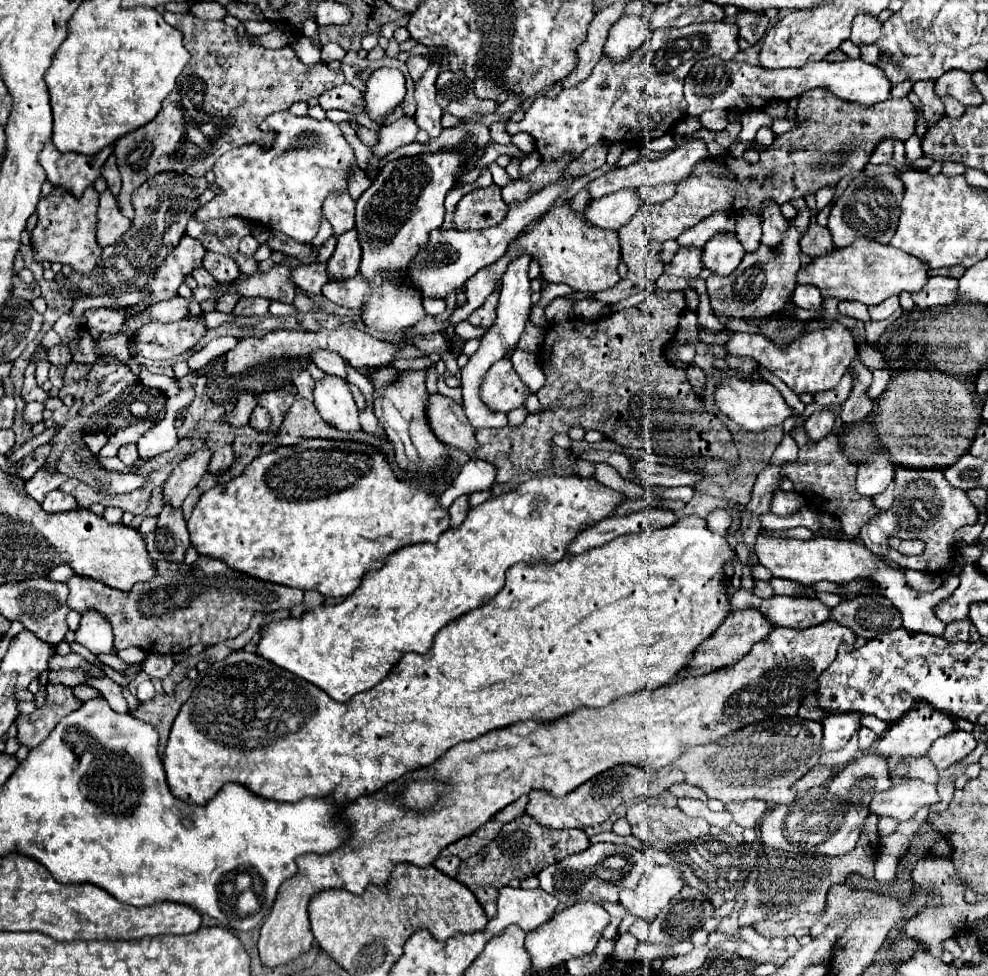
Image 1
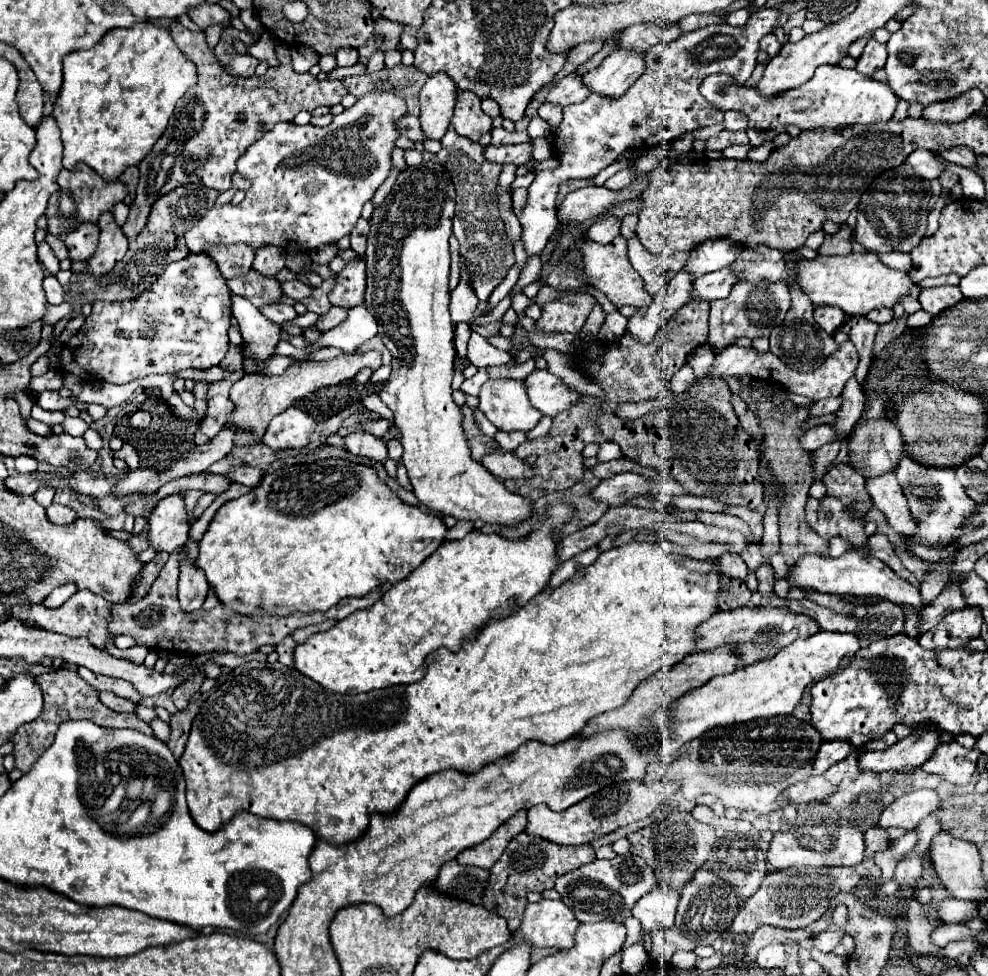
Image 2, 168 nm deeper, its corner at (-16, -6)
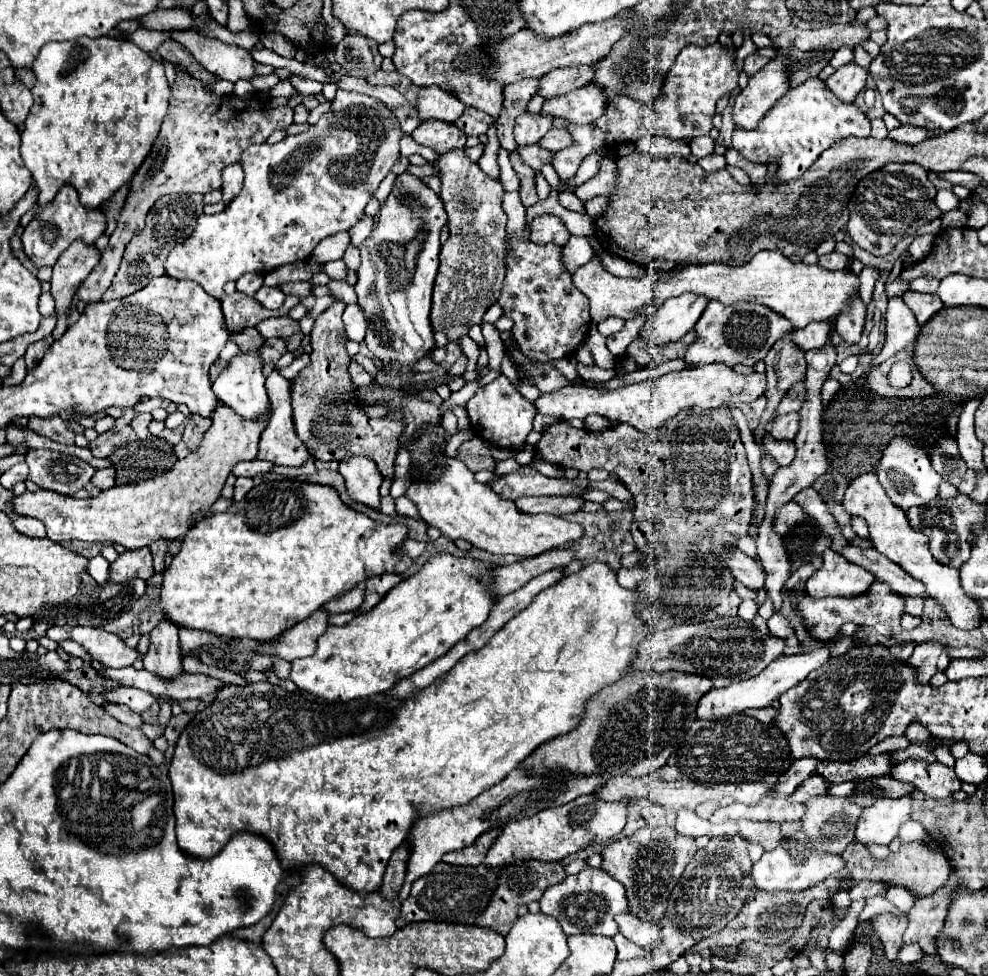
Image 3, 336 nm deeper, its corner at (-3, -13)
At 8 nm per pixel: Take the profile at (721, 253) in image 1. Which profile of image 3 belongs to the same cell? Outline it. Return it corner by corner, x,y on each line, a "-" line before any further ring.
683,294
677,298
669,298
647,320
639,336
645,340
647,346
665,346
669,342
677,342
693,330
707,302
709,300
699,298
699,294

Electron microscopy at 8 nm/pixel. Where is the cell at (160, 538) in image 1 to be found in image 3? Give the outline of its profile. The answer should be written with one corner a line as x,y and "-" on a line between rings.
159,622
159,626
151,632
151,646
143,658
143,664
147,672
165,680
183,674
177,626
171,626
169,622

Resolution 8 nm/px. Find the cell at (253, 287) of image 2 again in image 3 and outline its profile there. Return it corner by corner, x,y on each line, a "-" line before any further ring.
235,292
231,296
225,296
221,300
223,304
223,314
225,314
225,326
229,332
241,332
249,326
257,326
261,320
267,318
279,318
279,316
287,316
287,312
299,304
299,298
295,296
287,296
285,304
279,310
267,310
263,306
259,306
259,302
247,294

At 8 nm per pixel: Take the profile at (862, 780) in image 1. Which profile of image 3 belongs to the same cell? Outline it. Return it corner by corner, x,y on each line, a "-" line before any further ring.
817,796
809,798
805,802
805,816
801,818
801,830
807,836
807,842
813,844
817,852
827,852
827,854
841,854
847,844
853,842
853,832
855,832
855,822
861,814
861,806
853,804
849,798
837,798
837,796

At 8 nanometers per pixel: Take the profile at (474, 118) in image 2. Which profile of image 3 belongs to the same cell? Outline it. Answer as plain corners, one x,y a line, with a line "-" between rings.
427,120
421,122
413,132
411,138
427,148
433,148
435,152
443,154
453,148
465,148
465,134
459,134
453,124
439,122
439,120

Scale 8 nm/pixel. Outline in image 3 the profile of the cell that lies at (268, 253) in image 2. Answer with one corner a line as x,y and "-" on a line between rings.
243,274
235,284
237,284
239,292
243,292
247,296
253,296
263,286
263,276
259,276
259,274

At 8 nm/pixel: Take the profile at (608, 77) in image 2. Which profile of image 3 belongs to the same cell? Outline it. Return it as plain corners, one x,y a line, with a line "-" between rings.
583,86
571,94
547,100
541,108
551,118
561,118
571,124
591,124
605,114
605,94
599,86

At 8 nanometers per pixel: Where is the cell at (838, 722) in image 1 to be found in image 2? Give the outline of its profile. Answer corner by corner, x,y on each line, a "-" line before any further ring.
846,739
826,741
824,747
820,747
820,755
816,755
816,767
812,767
812,773
820,775
834,763
846,759
852,753
852,745

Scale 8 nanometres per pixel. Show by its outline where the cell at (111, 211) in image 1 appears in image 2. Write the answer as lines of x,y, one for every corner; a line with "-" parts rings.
106,211
100,215
98,225
102,229
100,243
96,249
96,255
88,259
88,273
102,275
114,269
114,265
126,255
128,251
128,237
124,235
122,227
116,223
114,213

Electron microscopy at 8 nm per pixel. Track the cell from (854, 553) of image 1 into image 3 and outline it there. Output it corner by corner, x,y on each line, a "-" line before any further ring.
829,548
823,554
823,566
809,578
807,590
813,598
853,598
855,594
863,594
873,580
875,576
869,570
851,564
843,554

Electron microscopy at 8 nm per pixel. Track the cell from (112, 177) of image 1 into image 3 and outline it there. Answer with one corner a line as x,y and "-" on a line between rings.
125,184
107,204
105,204
105,216
107,216
107,234
111,234
113,230
115,230
115,224
117,224
117,218
119,218
119,212
121,212
121,208
123,208
123,204
125,204
125,200
127,200
127,194
129,194
129,186

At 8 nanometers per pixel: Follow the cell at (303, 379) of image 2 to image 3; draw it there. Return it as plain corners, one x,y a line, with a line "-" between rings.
219,404
213,414
213,426
205,434
199,450
195,454
191,452
183,460
177,460
169,472
139,484
113,486
103,490
99,496
85,500
61,496
49,490
25,492
11,500
13,512
19,516
39,518
47,528
47,538
53,542
107,540
111,544
123,544
127,550
137,550
153,544
159,538
183,538
189,526
195,520
201,520
219,498
233,466
257,456
257,442
265,430
265,424
267,422
247,422
233,410
227,410
227,406

